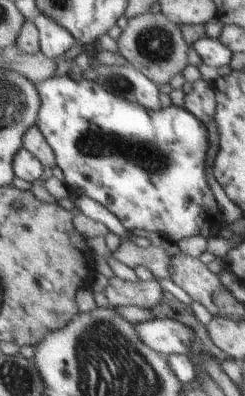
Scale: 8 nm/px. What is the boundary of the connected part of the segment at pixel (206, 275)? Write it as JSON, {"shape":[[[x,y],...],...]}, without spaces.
{"shape":[[[180,255],[170,261],[170,279],[180,286],[193,302],[202,304],[210,314],[218,315],[219,310],[213,301],[216,292],[228,292],[217,274],[212,273],[199,258]]]}

